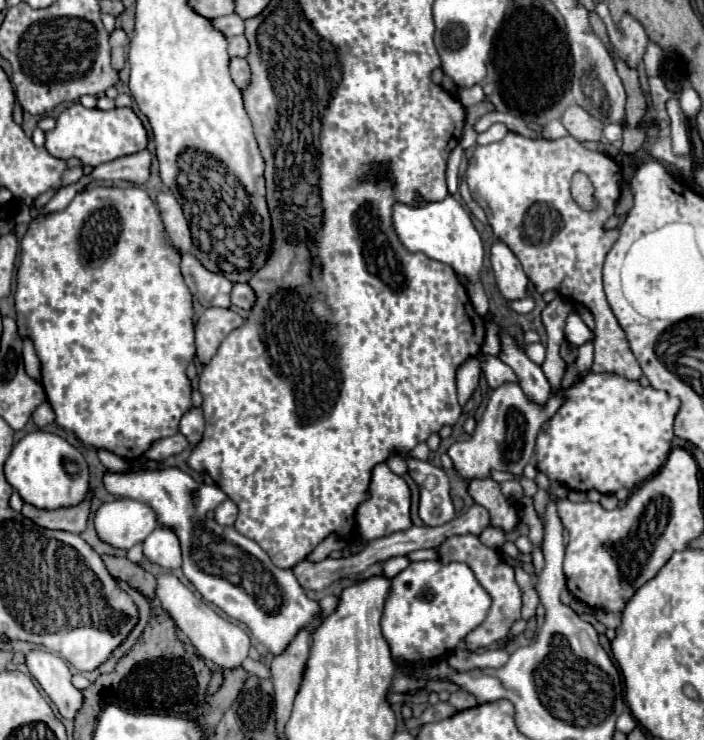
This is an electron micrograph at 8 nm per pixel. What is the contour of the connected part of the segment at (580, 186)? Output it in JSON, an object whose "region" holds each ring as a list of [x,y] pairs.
{"region":[[[576,173],[572,179],[572,199],[582,207],[582,209],[596,209],[596,197],[592,189],[592,181],[584,173]]]}

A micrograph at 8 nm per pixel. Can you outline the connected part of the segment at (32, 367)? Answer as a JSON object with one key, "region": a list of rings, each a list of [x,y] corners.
{"region":[[[30,339],[24,341],[24,367],[28,375],[40,375],[40,361]]]}

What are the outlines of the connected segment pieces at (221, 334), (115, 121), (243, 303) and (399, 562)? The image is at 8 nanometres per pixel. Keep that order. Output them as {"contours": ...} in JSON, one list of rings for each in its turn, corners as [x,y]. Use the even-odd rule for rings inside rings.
{"contours":[[[[206,309],[196,323],[196,357],[200,363],[208,365],[224,337],[228,337],[228,333],[240,325],[244,325],[244,319],[230,309]]],[[[74,103],[58,115],[56,127],[52,131],[46,131],[44,147],[54,157],[62,157],[62,159],[76,157],[84,165],[96,167],[100,163],[142,151],[146,143],[148,143],[146,129],[130,107],[124,109],[116,107],[112,111],[102,111],[102,109],[86,109],[84,105]]],[[[234,283],[232,287],[232,303],[244,311],[256,305],[256,293],[248,283]]],[[[400,555],[400,557],[392,557],[384,563],[384,575],[388,577],[396,577],[404,567],[408,565],[408,555]]]]}

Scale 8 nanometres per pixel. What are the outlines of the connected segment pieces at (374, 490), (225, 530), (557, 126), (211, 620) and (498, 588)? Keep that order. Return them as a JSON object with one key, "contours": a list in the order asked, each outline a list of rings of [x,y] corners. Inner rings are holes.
{"contours":[[[[378,463],[372,469],[372,479],[368,485],[368,497],[356,507],[356,529],[364,539],[386,537],[394,531],[408,529],[410,523],[410,489],[406,481],[394,475],[386,463]]],[[[140,459],[128,463],[126,471],[106,471],[104,485],[114,497],[130,497],[150,505],[160,527],[176,529],[182,545],[182,571],[186,579],[208,603],[214,603],[228,617],[244,623],[272,655],[282,653],[302,627],[312,633],[320,625],[318,603],[306,597],[290,569],[276,567],[256,541],[244,537],[234,527],[216,523],[212,511],[226,499],[220,487],[198,483],[178,467],[146,469]],[[266,593],[274,597],[272,611],[262,603],[262,595]]],[[[550,121],[548,125],[544,125],[542,135],[544,135],[546,139],[558,139],[558,137],[566,137],[568,131],[564,129],[564,125],[562,125],[560,121]]],[[[164,573],[156,579],[158,583],[158,599],[162,607],[170,613],[170,617],[176,621],[178,629],[190,639],[190,643],[198,649],[198,653],[206,659],[218,665],[220,669],[236,669],[242,665],[244,657],[248,657],[250,649],[250,637],[242,627],[236,627],[234,623],[228,623],[220,615],[216,615],[204,601],[196,601],[196,595],[186,589],[174,575]]],[[[472,533],[468,535],[456,535],[452,539],[446,539],[442,543],[442,549],[440,549],[440,561],[442,563],[448,563],[448,561],[462,561],[466,563],[478,583],[490,593],[492,597],[492,607],[488,611],[488,617],[484,619],[482,625],[478,625],[468,637],[466,637],[466,645],[470,651],[478,651],[478,649],[488,649],[492,643],[500,641],[500,639],[506,639],[508,633],[510,633],[510,627],[514,625],[514,621],[520,619],[520,605],[522,605],[522,599],[520,599],[520,589],[514,581],[514,569],[510,565],[506,565],[498,553],[486,545],[480,543],[480,539]]]]}

